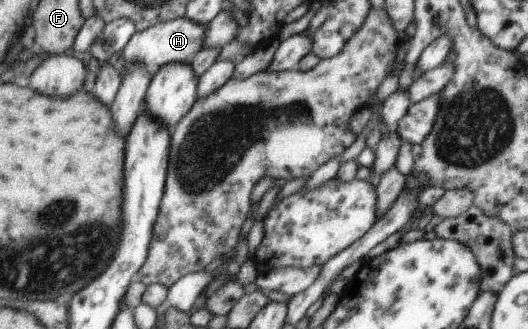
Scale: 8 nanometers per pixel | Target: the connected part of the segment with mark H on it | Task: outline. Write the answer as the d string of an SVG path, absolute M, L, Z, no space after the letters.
M183 17L173 21L157 24L138 34L130 41L123 54L128 64L146 64L154 71L170 62L193 61L197 54L206 48L210 26L196 22L192 18Z

